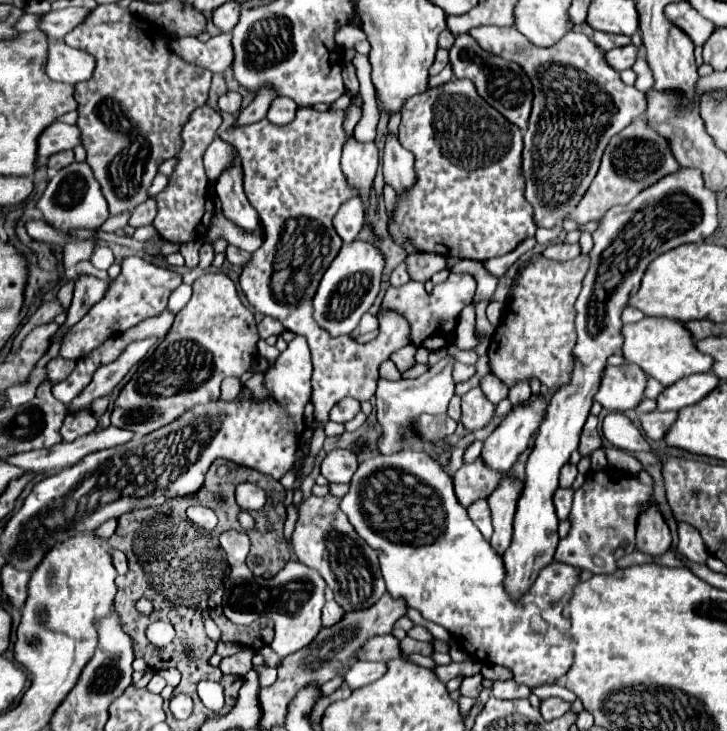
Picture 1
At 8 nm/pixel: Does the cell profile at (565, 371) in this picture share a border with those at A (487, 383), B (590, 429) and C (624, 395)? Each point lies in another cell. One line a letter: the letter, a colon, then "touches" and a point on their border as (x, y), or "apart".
A: touches (500, 379)
B: apart
C: apart

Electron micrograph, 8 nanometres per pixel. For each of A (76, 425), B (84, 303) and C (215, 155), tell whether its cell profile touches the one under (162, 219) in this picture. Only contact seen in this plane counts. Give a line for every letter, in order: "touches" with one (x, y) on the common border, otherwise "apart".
A: apart
B: apart
C: touches (202, 161)

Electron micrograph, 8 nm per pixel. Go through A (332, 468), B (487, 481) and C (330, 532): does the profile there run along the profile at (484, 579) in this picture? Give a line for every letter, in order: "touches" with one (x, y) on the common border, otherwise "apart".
A: touches (354, 473)
B: touches (455, 494)
C: touches (366, 542)

